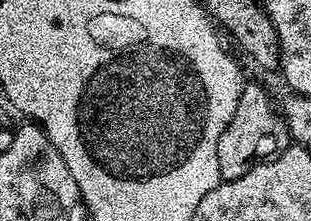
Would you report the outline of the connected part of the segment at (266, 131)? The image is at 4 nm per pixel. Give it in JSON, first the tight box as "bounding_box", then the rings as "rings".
{"bounding_box":[219,83,290,180],"rings":[[[242,83],[239,94],[239,106],[235,106],[235,114],[231,122],[227,122],[227,130],[219,138],[219,174],[222,180],[243,178],[247,170],[256,164],[264,164],[278,156],[281,149],[290,147],[289,128],[285,125],[285,117],[281,115],[275,100],[265,93],[261,84]]]}

